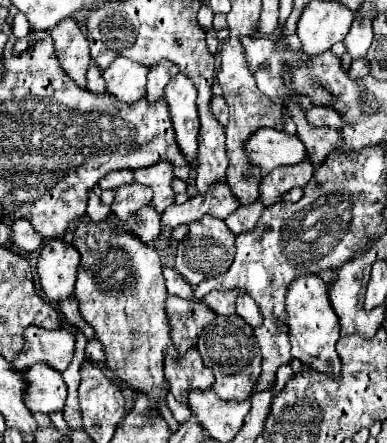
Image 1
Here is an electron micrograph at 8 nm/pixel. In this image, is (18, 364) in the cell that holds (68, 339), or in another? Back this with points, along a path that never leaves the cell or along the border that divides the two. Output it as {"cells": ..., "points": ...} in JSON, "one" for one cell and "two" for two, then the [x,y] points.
{"cells":"one","points":[[62,345]]}

